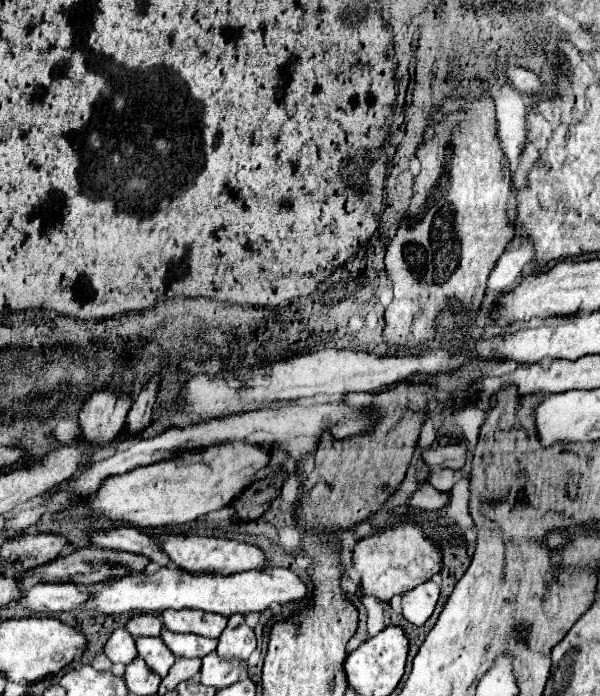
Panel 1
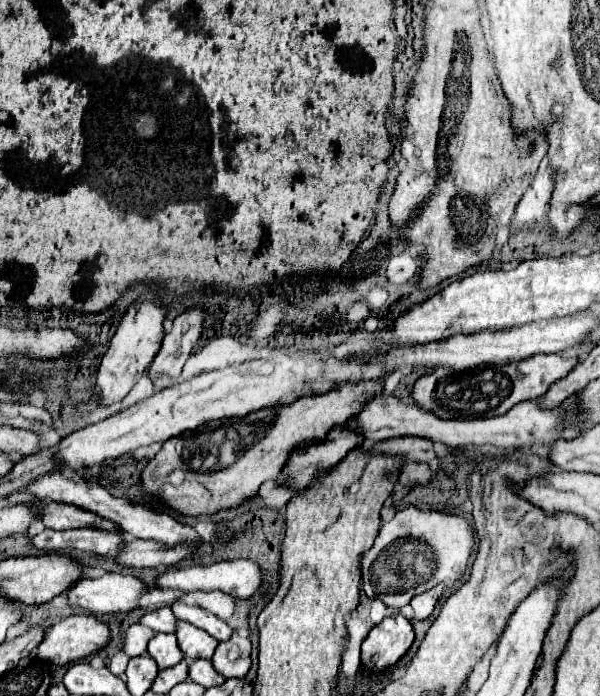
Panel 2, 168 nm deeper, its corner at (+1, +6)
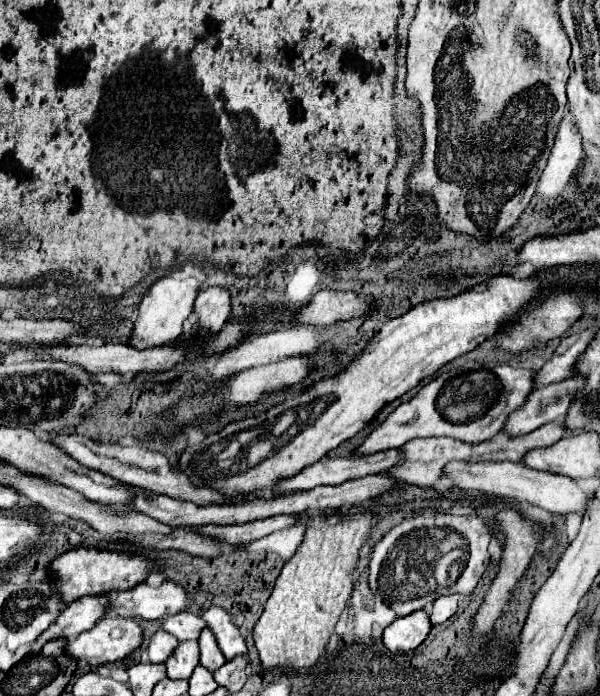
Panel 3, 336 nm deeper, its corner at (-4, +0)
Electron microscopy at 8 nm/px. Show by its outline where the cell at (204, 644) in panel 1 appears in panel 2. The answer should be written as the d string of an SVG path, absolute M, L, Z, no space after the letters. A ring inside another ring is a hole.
M184 620L178 622L176 638L178 638L178 644L180 644L180 648L188 660L196 660L196 658L210 660L216 646L218 646L216 638L212 638L204 630L200 630L200 628L184 622Z

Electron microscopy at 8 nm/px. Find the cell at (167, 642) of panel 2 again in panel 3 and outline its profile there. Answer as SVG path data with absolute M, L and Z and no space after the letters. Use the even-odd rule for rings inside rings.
M193 640L179 642L177 652L173 652L173 656L169 656L169 662L165 662L167 676L173 678L173 680L189 678L197 664L199 664L199 646L197 646L197 642L193 642Z

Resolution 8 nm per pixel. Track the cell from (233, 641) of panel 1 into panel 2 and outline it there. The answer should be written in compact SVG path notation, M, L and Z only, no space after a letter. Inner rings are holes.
M234 634L228 642L218 644L212 656L212 666L224 678L244 678L250 668L250 650L250 640Z

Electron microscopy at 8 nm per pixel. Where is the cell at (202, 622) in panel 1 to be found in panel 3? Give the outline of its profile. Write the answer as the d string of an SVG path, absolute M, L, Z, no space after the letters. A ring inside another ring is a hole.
M211 606L211 608L203 610L199 616L207 622L209 630L213 632L213 636L215 636L215 640L217 640L217 644L219 644L219 648L227 660L235 658L237 654L247 652L245 640L239 634L239 628L231 622L231 616L227 610Z

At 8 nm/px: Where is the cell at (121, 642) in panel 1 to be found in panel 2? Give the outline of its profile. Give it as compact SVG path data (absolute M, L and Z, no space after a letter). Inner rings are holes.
M134 624L130 626L130 630L126 632L126 638L124 638L124 652L128 656L142 656L146 654L146 646L148 642L154 638L154 630L150 630L148 626L142 626L142 624Z

